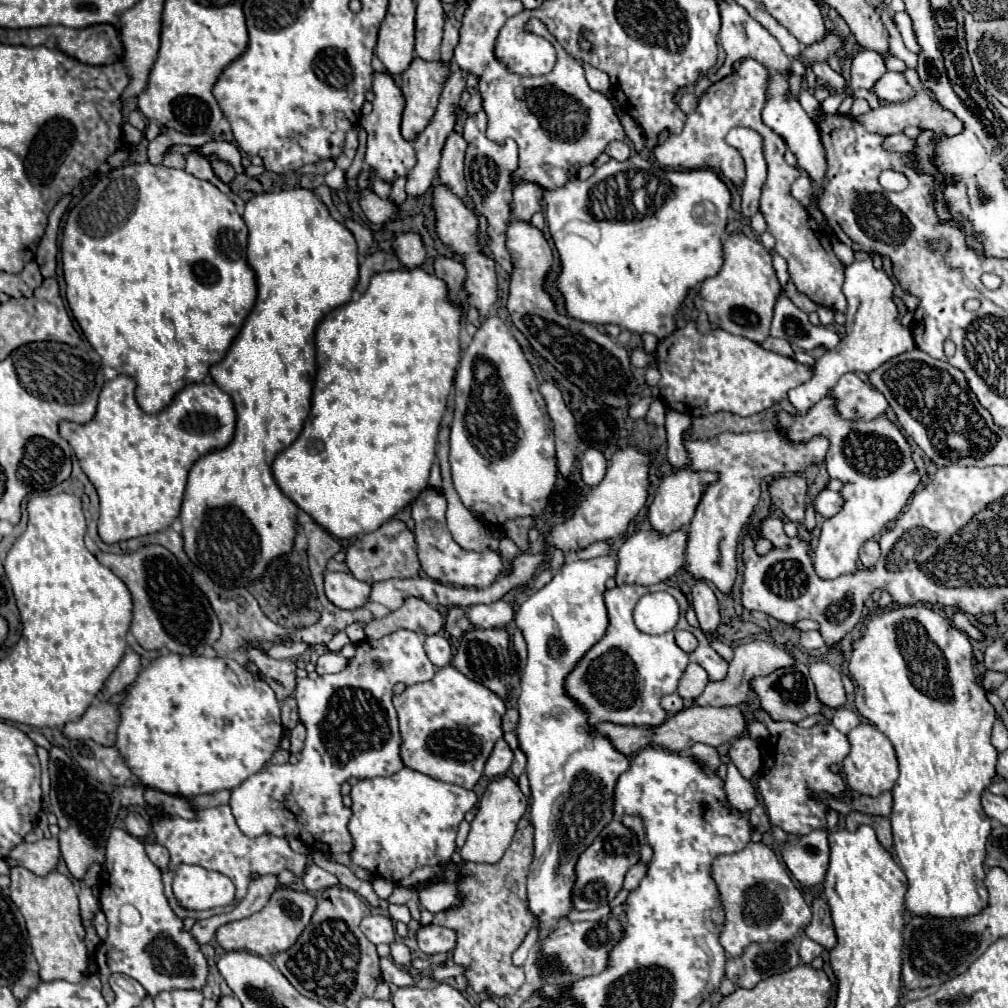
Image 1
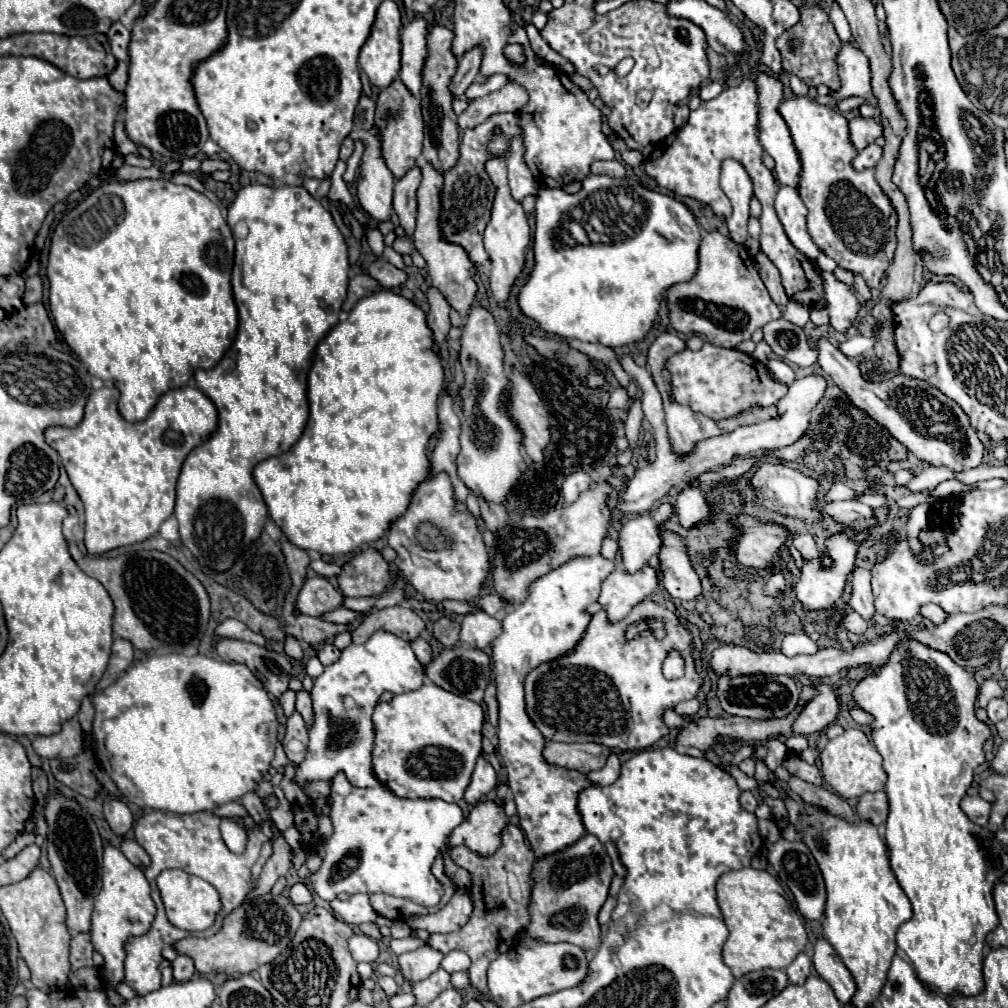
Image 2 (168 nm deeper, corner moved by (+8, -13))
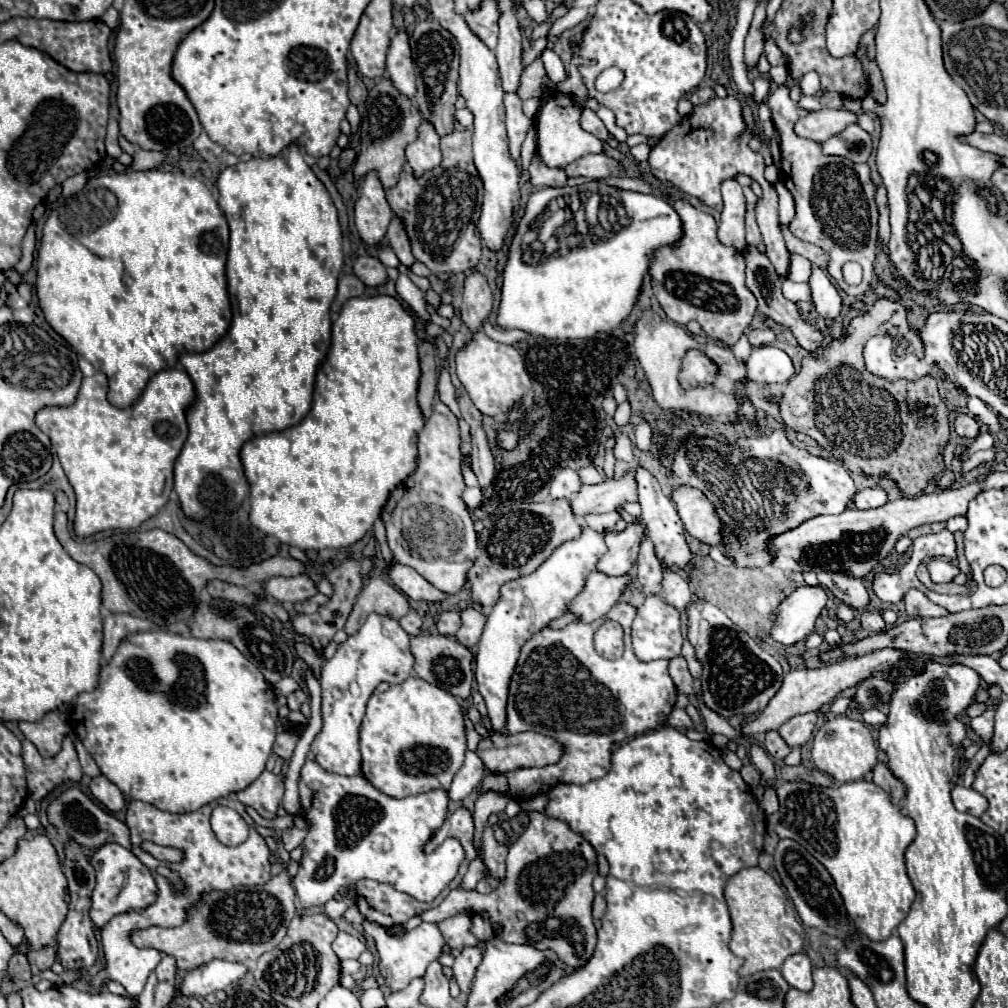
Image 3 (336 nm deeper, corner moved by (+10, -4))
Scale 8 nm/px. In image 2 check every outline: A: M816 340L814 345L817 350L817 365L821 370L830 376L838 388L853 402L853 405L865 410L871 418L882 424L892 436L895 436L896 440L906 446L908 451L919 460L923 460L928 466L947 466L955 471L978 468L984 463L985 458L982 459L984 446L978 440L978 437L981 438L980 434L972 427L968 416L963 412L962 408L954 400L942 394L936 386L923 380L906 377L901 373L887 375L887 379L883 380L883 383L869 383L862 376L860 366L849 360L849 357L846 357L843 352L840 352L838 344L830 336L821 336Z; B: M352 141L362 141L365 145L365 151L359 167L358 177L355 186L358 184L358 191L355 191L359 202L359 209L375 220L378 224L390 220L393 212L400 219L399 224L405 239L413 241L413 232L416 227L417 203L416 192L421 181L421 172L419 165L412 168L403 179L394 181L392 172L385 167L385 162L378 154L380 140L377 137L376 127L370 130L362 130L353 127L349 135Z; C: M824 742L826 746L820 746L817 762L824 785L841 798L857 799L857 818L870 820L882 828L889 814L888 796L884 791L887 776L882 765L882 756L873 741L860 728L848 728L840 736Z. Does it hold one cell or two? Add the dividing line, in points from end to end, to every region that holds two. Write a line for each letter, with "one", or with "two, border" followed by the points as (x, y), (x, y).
A: one
B: two, border (395, 181), (392, 191), (393, 211)
C: two, border (883, 789), (866, 791), (857, 799)

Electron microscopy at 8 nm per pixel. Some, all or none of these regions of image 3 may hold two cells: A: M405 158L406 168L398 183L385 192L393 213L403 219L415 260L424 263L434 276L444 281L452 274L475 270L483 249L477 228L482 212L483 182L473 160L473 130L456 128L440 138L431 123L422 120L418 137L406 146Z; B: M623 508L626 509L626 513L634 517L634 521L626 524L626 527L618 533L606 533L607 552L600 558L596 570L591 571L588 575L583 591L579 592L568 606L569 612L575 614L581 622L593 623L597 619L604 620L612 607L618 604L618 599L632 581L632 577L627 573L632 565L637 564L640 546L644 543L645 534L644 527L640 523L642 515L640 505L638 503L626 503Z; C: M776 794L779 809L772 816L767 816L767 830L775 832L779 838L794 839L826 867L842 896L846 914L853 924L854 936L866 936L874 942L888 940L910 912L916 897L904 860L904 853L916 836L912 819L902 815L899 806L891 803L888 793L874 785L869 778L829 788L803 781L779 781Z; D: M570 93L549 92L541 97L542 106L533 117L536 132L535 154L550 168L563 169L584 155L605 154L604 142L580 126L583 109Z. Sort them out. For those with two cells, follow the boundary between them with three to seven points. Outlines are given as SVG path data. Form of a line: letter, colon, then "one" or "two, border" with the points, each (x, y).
A: two, border (441, 138), (439, 140), (441, 162), (437, 166), (427, 170), (418, 177), (406, 167)
B: two, border (596, 570), (611, 576), (626, 574)
C: one
D: one

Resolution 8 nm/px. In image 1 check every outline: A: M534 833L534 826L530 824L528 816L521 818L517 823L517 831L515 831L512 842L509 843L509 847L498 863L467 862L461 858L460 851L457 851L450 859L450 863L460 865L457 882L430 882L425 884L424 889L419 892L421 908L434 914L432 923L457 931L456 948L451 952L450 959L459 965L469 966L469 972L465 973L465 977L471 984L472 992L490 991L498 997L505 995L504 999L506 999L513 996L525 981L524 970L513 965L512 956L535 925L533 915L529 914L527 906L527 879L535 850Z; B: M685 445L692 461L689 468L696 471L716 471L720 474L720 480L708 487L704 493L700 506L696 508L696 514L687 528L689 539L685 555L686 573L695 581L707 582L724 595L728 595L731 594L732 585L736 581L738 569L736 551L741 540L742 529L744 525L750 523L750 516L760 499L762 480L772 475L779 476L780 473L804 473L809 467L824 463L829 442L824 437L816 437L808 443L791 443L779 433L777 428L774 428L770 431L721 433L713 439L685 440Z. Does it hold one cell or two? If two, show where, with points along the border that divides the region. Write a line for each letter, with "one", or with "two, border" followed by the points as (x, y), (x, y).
A: two, border (456, 882), (457, 903), (434, 914)
B: one

